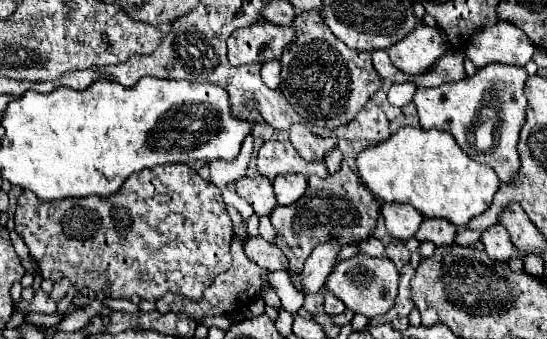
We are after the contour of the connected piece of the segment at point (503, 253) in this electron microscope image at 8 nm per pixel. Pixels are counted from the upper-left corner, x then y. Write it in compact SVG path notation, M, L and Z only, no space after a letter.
M491 226L483 232L481 242L485 244L485 252L499 262L509 262L511 258L519 258L525 260L525 256L529 256L527 252L521 252L513 242L511 236L507 232L507 228L503 226Z

